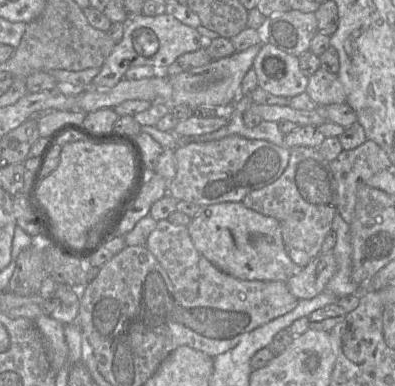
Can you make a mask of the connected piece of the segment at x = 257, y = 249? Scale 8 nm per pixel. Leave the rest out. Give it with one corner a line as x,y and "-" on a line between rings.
242,202
200,206
187,228
200,255
238,279
286,282
299,269
286,252
278,220
247,208

